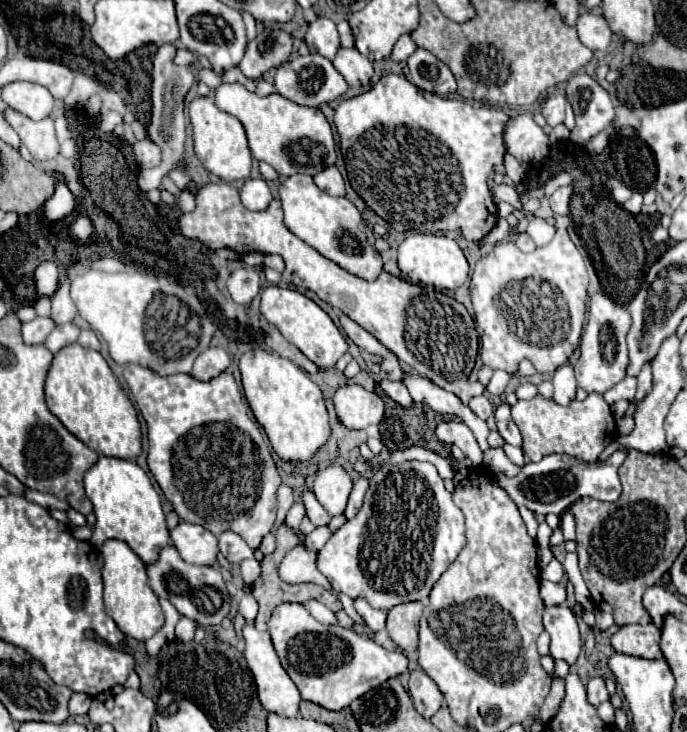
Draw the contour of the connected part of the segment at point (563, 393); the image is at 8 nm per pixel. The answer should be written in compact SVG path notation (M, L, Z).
M561 365L555 375L553 375L553 399L559 405L569 405L575 399L575 391L577 391L577 381L575 381L575 373L571 365Z

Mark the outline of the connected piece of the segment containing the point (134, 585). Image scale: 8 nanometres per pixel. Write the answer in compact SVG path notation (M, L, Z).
M119 539L105 541L99 549L103 561L103 583L105 583L105 609L107 615L117 623L117 627L133 639L147 641L155 631L163 627L163 611L157 595L147 585L145 563L133 553L133 549Z

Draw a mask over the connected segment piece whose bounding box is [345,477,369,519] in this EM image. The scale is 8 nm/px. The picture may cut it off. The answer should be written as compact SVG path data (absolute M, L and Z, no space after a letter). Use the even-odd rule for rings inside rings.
M359 477L355 483L353 483L353 489L351 489L351 495L349 495L349 503L347 503L347 509L345 509L345 517L351 519L357 515L361 503L363 503L363 497L365 497L365 491L369 487L369 479L365 477Z

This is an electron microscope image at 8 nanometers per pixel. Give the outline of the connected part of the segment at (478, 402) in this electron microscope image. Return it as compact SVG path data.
M479 395L479 397L473 397L469 401L469 407L473 409L473 413L477 413L481 419L489 419L493 415L493 405L489 403L489 399L485 395Z

